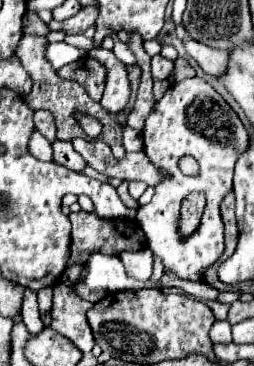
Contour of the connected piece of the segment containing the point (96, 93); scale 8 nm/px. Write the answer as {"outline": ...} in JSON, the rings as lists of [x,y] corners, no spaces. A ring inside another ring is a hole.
{"outline":[[[81,57],[79,61],[61,67],[57,75],[81,83],[93,101],[99,101],[103,95],[103,65],[95,63],[91,57]]]}

